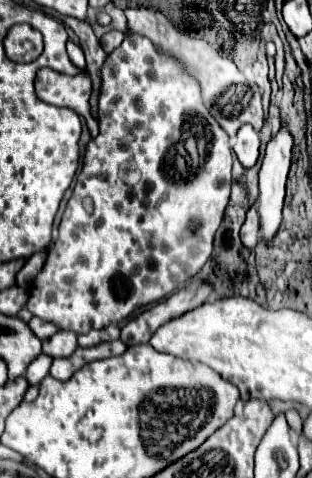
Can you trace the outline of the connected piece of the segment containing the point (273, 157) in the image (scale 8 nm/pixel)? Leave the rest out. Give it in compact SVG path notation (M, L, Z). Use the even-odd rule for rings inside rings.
M282 121L278 131L266 145L266 155L260 169L260 195L258 195L258 213L260 213L260 233L264 239L272 239L282 221L282 203L284 187L292 161L292 135Z

